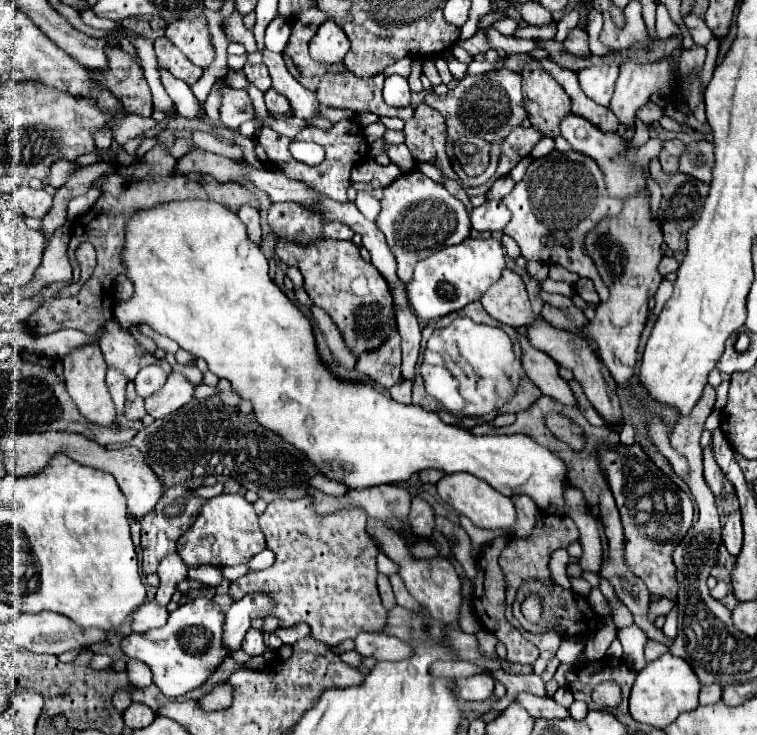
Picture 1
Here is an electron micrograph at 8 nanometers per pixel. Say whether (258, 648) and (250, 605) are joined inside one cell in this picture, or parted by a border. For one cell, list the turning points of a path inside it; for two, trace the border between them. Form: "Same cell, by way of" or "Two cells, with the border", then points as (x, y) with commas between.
Two cells, with the border (241, 648), (246, 633), (251, 628)

